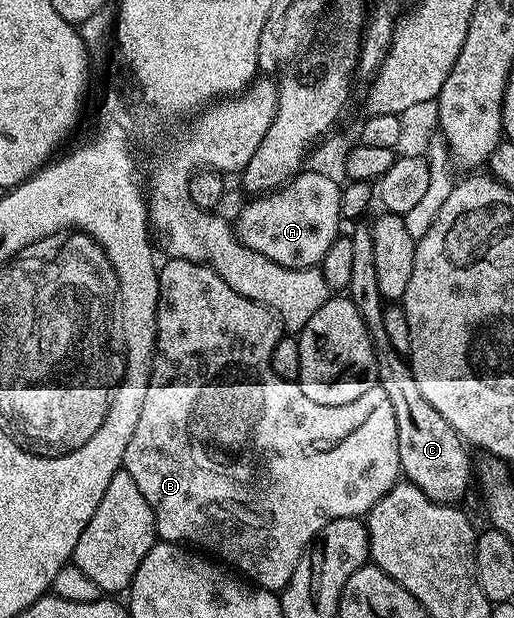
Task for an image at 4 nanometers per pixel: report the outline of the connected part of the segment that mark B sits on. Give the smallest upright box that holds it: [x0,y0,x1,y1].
[122,257,402,591]

